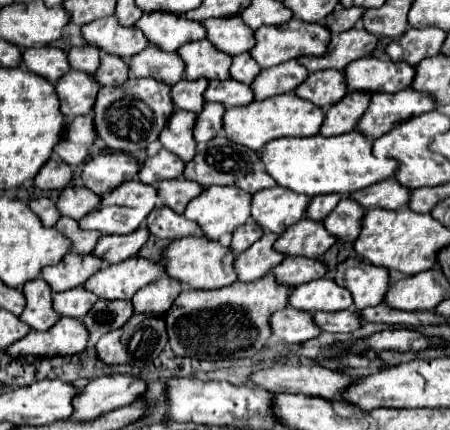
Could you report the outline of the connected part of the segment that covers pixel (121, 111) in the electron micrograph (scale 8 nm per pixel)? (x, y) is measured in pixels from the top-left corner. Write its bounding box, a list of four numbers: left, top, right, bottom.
[94,77,174,153]

